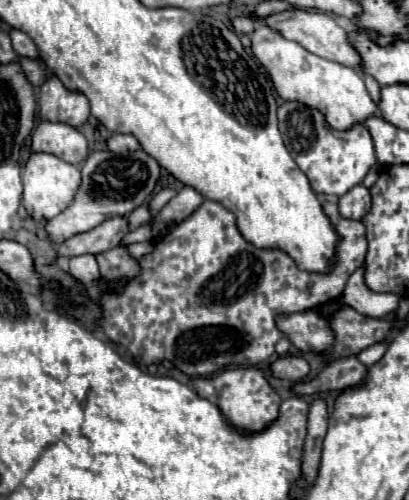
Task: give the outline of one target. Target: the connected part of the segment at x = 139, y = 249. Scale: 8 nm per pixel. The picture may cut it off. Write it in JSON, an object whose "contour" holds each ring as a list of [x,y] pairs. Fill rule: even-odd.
{"contour":[[[151,242],[133,243],[128,245],[127,249],[132,257],[139,259],[152,252],[153,244]]]}

